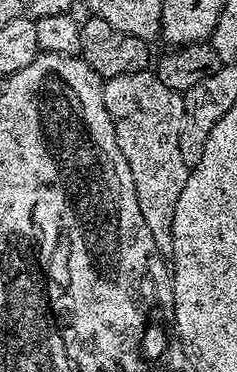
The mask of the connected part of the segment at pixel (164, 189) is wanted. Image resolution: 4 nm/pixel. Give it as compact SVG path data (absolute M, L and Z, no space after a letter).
M146 70L119 74L115 78L105 80L103 102L107 106L107 114L111 114L119 150L123 150L123 158L127 158L127 166L131 166L131 178L135 182L135 198L139 198L139 211L143 213L143 219L151 229L151 238L155 238L155 246L159 246L162 256L172 257L175 206L179 203L179 194L183 194L183 186L187 186L191 167L187 162L183 162L183 153L179 151L179 138L183 134L185 121L184 95L171 90L157 75Z

